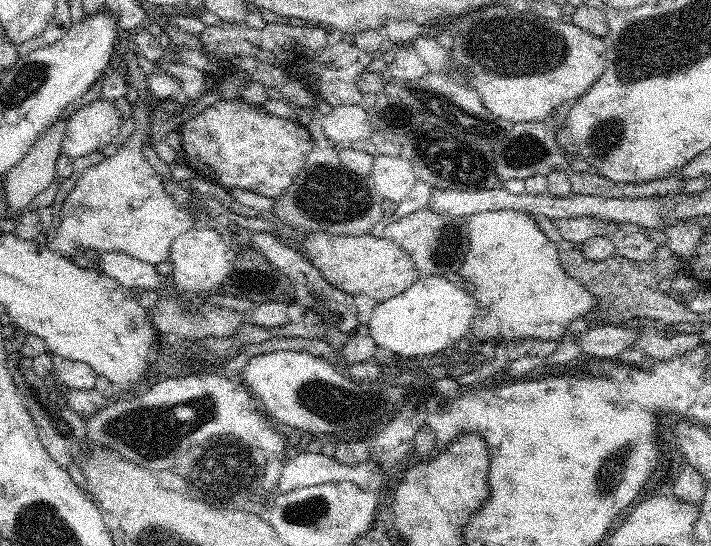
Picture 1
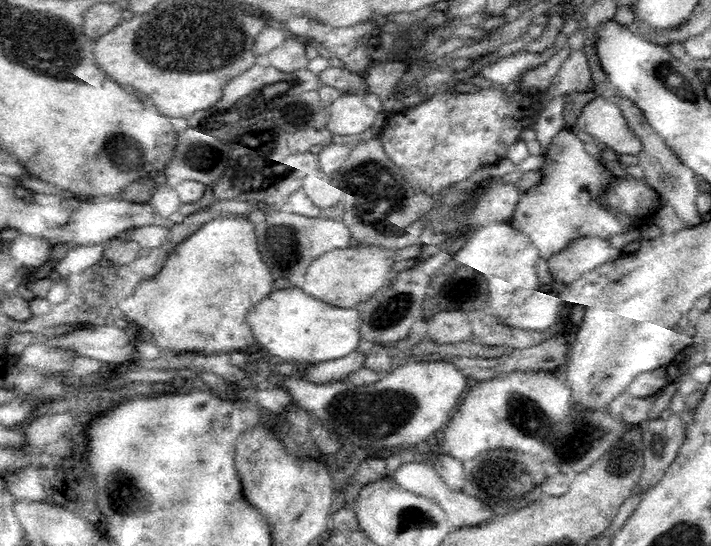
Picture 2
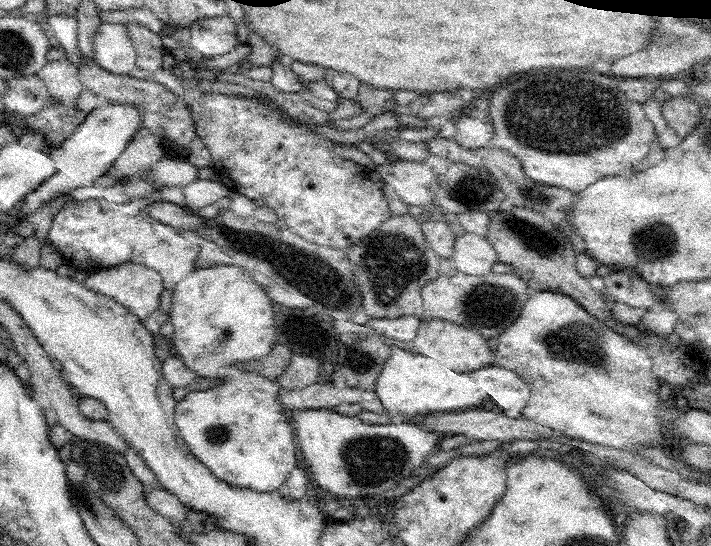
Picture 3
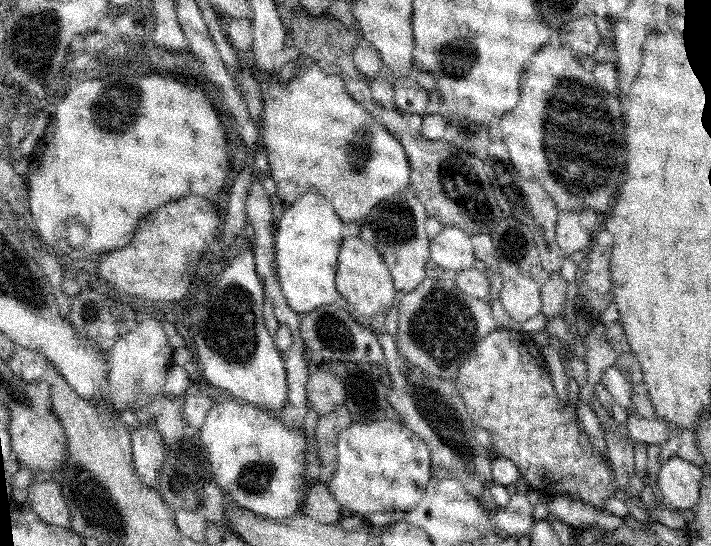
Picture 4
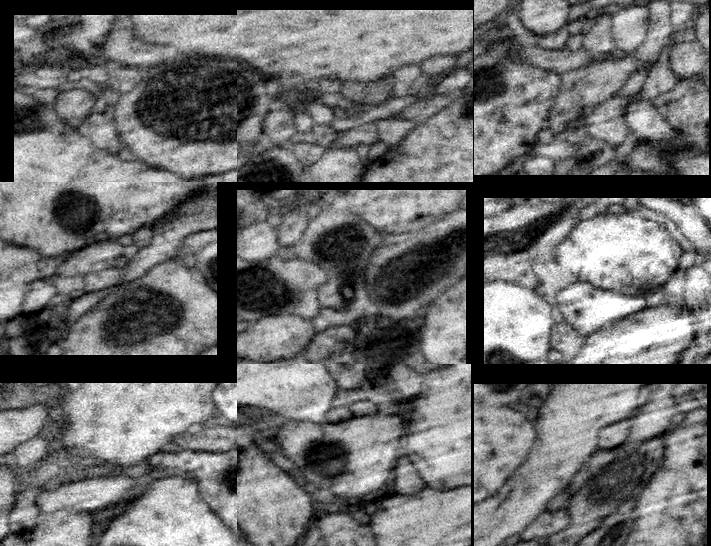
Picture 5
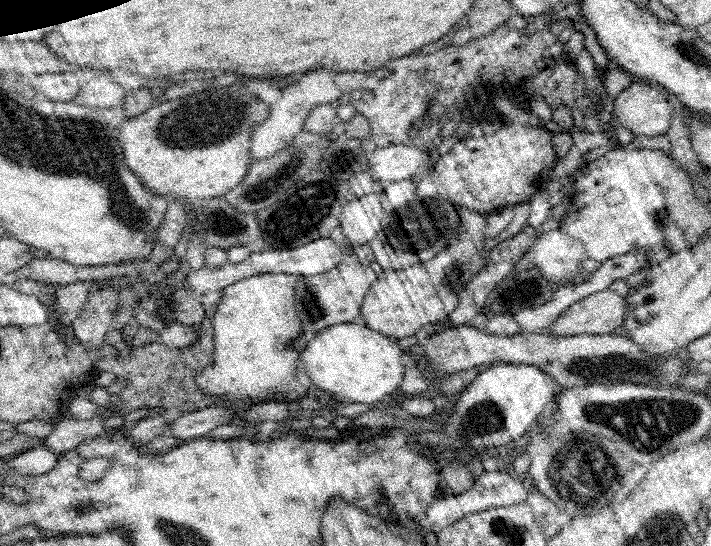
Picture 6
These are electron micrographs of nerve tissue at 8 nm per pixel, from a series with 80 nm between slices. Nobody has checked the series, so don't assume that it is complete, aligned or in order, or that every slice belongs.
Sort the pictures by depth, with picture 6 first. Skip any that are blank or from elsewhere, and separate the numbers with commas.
6, 1, 2, 4, 3, 5

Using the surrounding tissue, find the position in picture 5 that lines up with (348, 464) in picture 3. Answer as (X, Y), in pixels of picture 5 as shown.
(356, 462)

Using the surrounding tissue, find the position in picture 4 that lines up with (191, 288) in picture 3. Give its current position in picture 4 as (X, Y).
(408, 496)

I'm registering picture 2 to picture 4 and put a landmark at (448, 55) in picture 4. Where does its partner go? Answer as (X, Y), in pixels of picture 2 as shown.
(126, 168)

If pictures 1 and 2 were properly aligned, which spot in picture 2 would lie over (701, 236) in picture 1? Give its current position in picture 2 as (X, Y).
(23, 242)

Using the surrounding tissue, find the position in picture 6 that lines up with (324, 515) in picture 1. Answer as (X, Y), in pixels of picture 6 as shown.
(493, 539)

